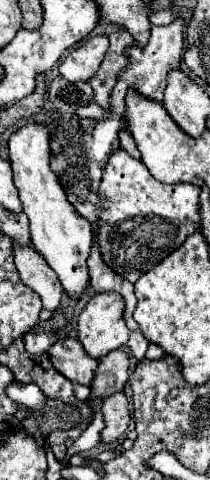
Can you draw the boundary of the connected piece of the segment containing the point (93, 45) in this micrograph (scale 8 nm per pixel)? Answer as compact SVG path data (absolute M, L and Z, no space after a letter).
M92 36L70 54L60 64L60 74L70 82L90 80L100 70L104 54L108 50L108 36Z

